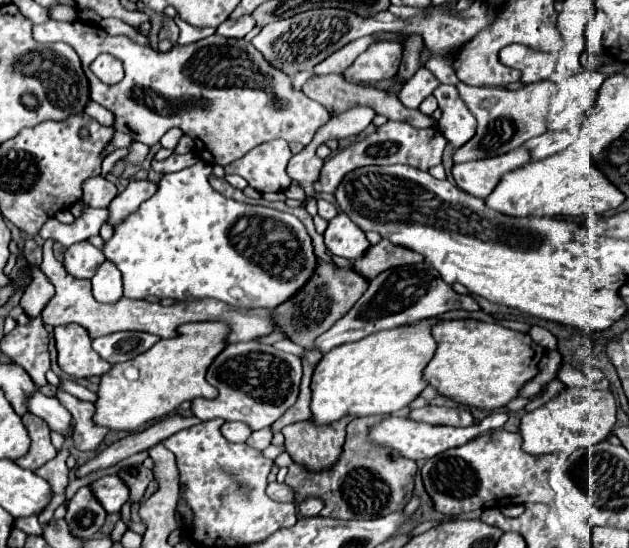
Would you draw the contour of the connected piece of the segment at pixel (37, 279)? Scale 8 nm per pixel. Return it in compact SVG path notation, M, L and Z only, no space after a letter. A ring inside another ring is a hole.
M35 269L33 271L35 273L35 277L33 277L33 281L31 281L31 285L23 291L23 295L21 295L21 301L19 301L19 305L23 307L23 311L27 313L27 317L31 317L31 319L35 319L41 311L43 311L43 307L47 305L47 301L53 297L53 285L47 281L47 277L43 275L43 271L41 269Z

